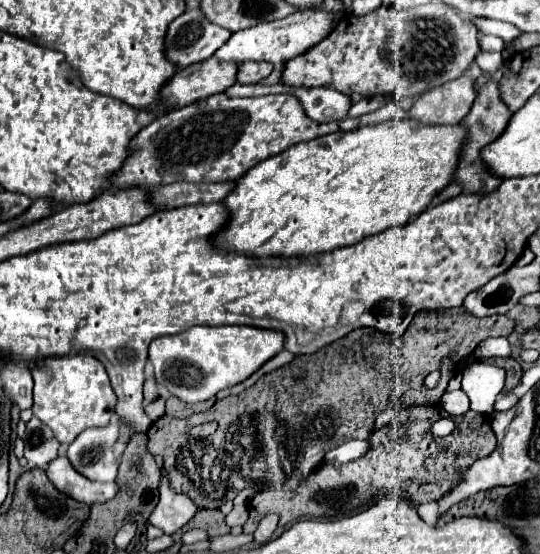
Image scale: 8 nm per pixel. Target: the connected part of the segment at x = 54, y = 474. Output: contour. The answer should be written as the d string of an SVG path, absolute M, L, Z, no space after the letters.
M58 455L56 459L52 459L48 463L46 469L48 479L54 483L54 487L58 487L58 491L62 491L64 495L82 501L82 503L104 503L106 499L112 499L118 491L116 483L94 483L88 481L86 477L82 477L72 463L68 461L66 455Z

